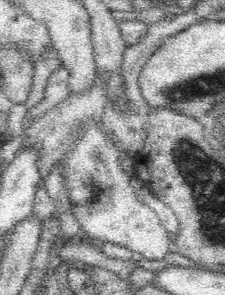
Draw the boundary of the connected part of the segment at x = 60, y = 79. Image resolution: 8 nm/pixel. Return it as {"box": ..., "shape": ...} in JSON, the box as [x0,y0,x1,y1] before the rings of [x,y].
{"box":[28,66,71,122],"shape":[[[61,66],[49,77],[47,86],[43,91],[43,100],[28,110],[31,122],[41,118],[43,114],[47,114],[49,109],[63,102],[71,94],[68,84],[69,71]]]}

